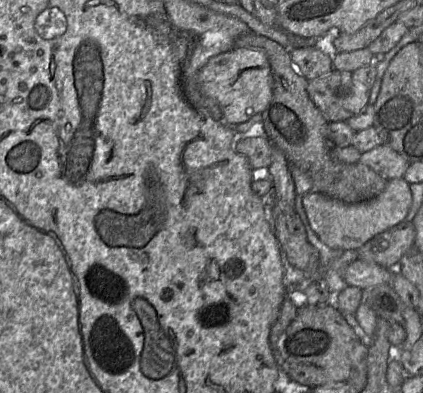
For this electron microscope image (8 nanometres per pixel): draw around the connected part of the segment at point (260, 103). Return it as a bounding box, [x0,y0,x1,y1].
[199,48,273,126]

